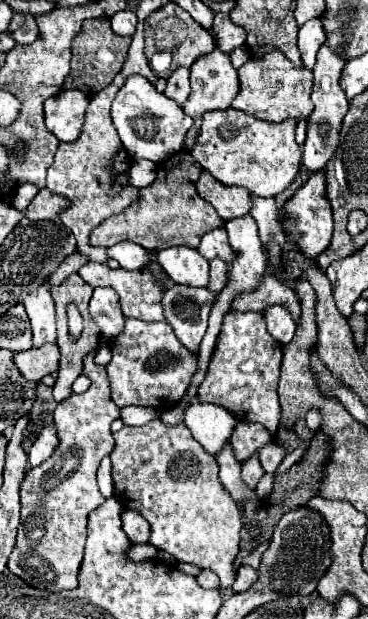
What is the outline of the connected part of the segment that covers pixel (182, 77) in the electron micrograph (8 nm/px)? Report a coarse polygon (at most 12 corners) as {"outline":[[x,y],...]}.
{"outline":[[189,69],[167,79],[167,97],[183,105],[191,93]]}

